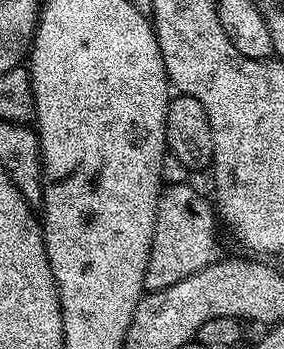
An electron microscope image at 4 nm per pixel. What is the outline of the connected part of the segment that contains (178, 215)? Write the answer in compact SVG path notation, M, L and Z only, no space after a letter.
M191 182L168 184L159 194L153 246L143 283L147 292L156 292L165 286L173 286L173 282L181 282L181 278L189 278L189 274L197 274L197 270L209 266L216 259L217 212L212 201L210 199L207 201L192 184Z

